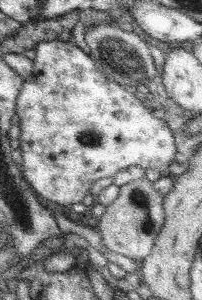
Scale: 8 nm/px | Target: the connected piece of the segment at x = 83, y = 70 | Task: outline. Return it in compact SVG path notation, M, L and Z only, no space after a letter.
M71 39L69 42L64 41L42 41L34 49L36 51L36 57L34 57L33 70L30 77L26 77L23 81L20 93L16 100L16 112L20 122L18 123L21 134L20 149L22 150L22 164L21 168L25 180L30 184L30 187L38 194L38 197L42 201L48 201L57 203L62 206L71 206L73 203L80 203L86 195L89 194L90 188L95 181L100 179L112 178L121 169L129 168L132 165L139 165L142 169L156 169L160 171L160 175L171 177L170 166L175 160L177 152L177 145L174 134L168 128L168 125L163 119L154 117L144 105L142 101L138 101L138 97L134 96L134 93L128 92L127 88L120 85L117 81L111 80L106 77L94 62L94 59L87 55L80 49Z

